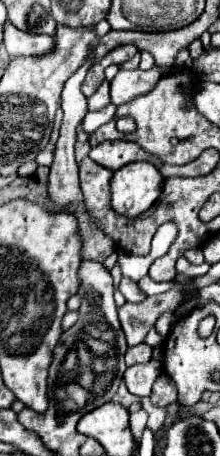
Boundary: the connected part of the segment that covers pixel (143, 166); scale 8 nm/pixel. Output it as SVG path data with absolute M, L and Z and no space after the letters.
M131 162L111 178L111 208L127 218L149 210L161 194L163 176L149 162Z

